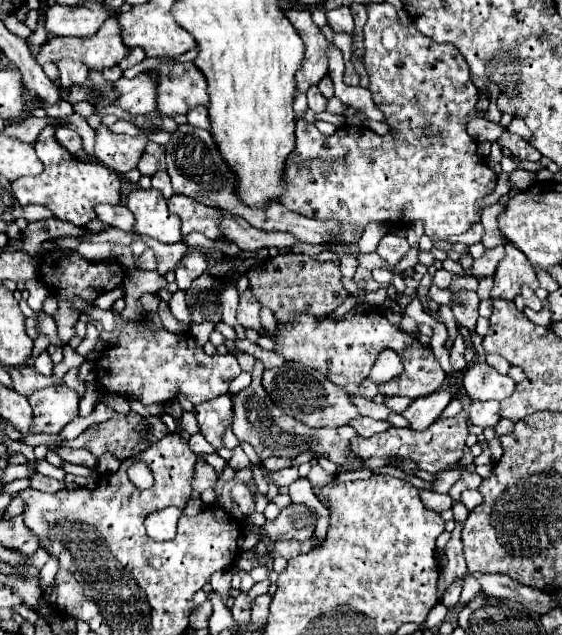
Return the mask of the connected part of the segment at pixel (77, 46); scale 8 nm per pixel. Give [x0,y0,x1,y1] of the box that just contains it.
[36,19,130,69]

